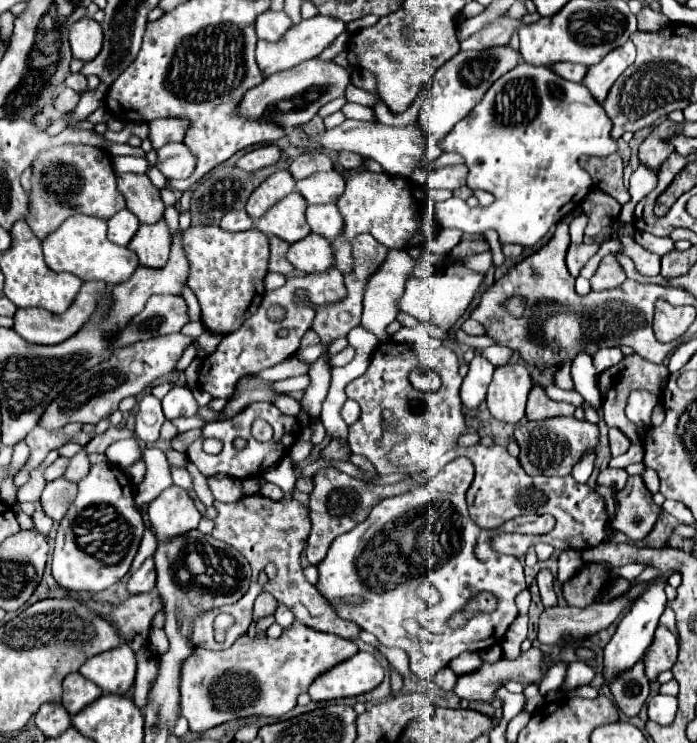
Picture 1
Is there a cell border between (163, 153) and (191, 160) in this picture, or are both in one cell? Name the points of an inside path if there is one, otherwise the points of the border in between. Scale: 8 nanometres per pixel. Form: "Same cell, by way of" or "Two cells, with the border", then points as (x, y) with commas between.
Same cell, by way of (183, 152)

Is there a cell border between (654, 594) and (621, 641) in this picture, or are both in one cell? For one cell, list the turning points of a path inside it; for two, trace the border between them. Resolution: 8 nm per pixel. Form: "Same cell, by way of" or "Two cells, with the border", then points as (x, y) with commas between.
Same cell, by way of (647, 611)

